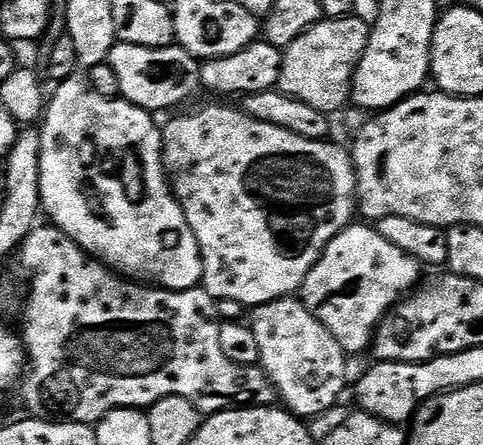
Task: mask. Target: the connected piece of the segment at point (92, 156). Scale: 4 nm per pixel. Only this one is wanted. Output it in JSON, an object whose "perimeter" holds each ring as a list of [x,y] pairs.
{"perimeter":[[[77,74],[75,76],[71,76],[70,78],[66,78],[65,80],[59,81],[55,85],[56,93],[51,93],[50,99],[46,104],[46,111],[42,117],[42,125],[44,124],[44,128],[41,127],[39,129],[39,134],[41,138],[41,166],[40,166],[40,203],[42,205],[43,215],[48,215],[53,225],[55,227],[61,228],[67,236],[72,239],[74,243],[76,243],[79,248],[84,252],[89,252],[90,255],[93,256],[94,259],[100,261],[100,263],[106,265],[108,268],[112,269],[113,272],[133,281],[133,282],[143,282],[148,286],[155,286],[158,288],[166,288],[169,292],[185,292],[186,290],[190,290],[191,288],[197,287],[203,281],[204,278],[204,260],[200,257],[200,247],[198,246],[198,242],[194,238],[194,230],[190,230],[190,226],[186,222],[186,214],[183,210],[180,209],[180,204],[176,200],[176,197],[170,187],[170,181],[164,171],[164,158],[162,155],[162,132],[158,127],[156,128],[156,124],[154,121],[153,113],[145,112],[144,109],[139,108],[138,106],[134,106],[133,104],[129,104],[127,100],[123,98],[113,98],[110,96],[103,96],[102,94],[98,94],[94,91],[94,89],[90,86],[90,82],[88,81],[87,75]]]}

